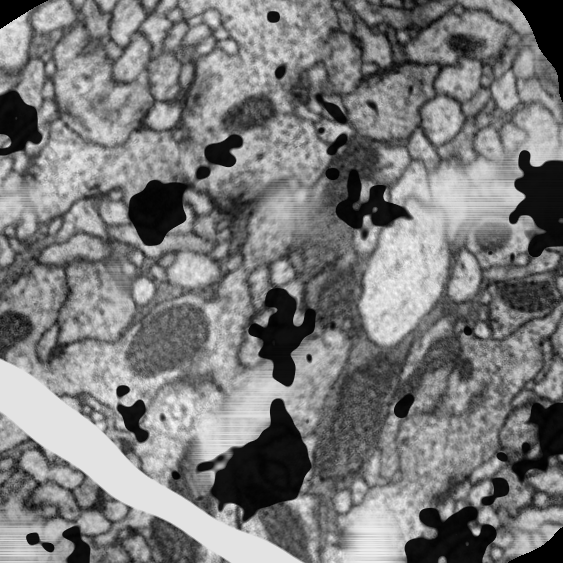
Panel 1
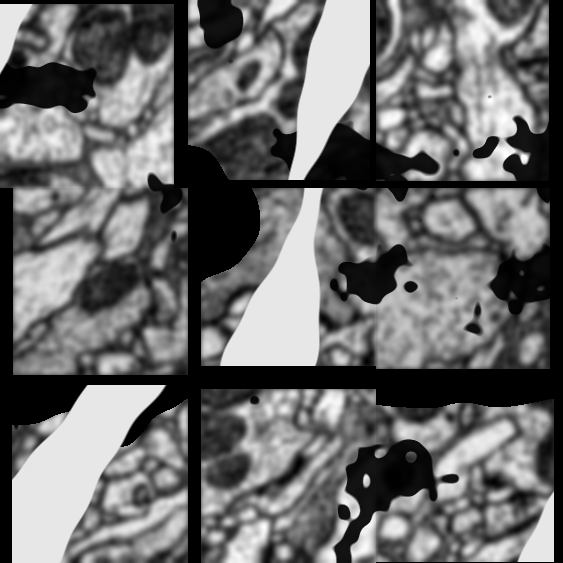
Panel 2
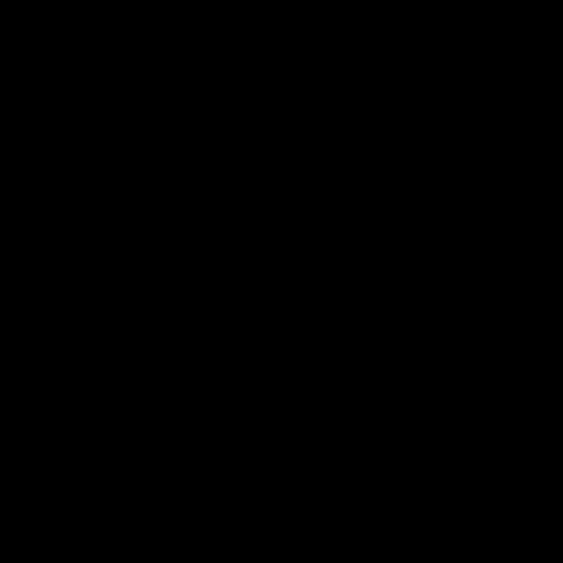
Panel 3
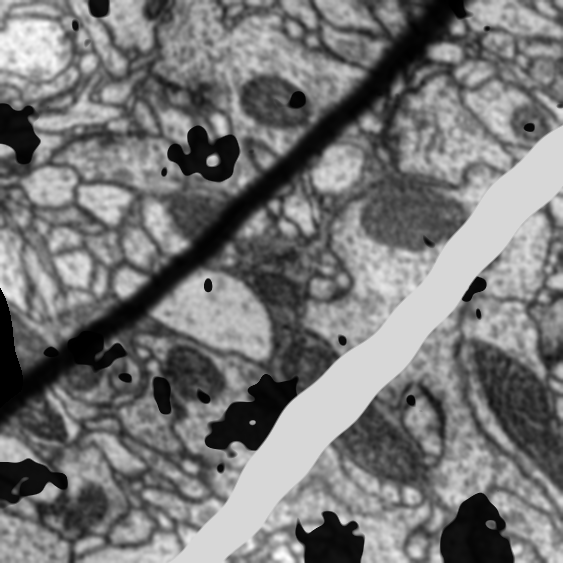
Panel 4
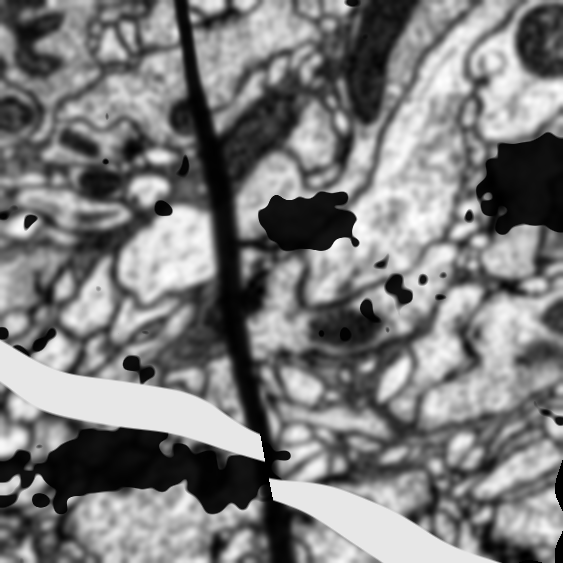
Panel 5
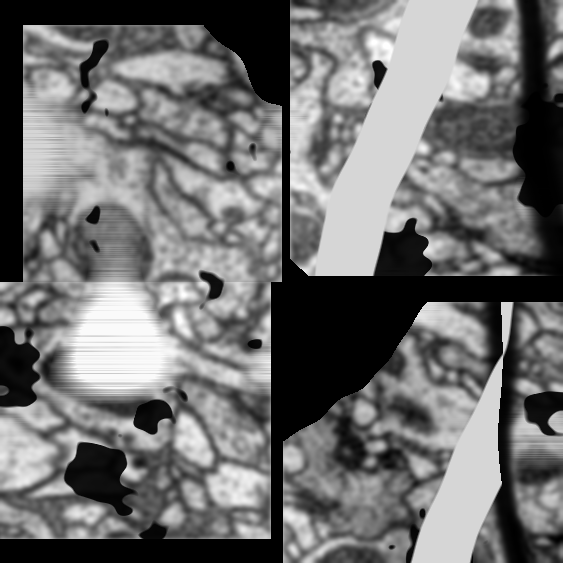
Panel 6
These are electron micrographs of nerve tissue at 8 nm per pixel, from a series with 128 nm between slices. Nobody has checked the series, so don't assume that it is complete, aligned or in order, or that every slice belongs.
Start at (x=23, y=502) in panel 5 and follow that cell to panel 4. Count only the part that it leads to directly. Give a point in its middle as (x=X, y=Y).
(x=4, y=158)

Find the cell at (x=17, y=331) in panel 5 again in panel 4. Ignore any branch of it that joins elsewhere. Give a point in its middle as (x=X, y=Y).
(x=65, y=238)

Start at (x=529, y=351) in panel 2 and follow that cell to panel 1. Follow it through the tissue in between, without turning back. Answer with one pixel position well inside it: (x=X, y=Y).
(x=467, y=276)

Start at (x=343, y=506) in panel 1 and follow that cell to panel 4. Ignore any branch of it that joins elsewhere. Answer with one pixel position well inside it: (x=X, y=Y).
(x=413, y=496)

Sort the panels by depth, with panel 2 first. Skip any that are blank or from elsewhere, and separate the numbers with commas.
2, 6, 4, 1, 5

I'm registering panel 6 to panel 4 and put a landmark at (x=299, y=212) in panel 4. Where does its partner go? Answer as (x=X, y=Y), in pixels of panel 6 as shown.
(x=3, y=316)

